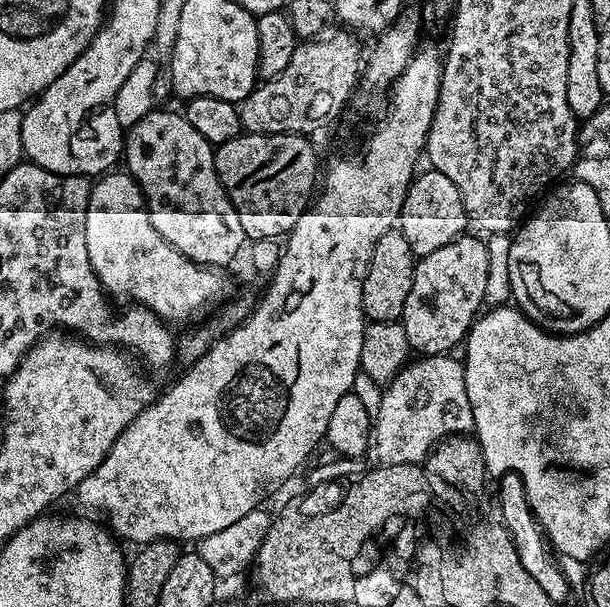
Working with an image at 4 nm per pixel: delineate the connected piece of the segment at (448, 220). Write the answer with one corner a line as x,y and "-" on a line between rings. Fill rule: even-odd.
431,168
423,170
413,177
408,186
398,223
402,236
406,236
406,244
410,244
412,257
416,260
430,256
430,252
438,252
442,244
450,244
455,238
461,237
467,231
464,229
470,226
458,188
446,176
442,176
442,172

